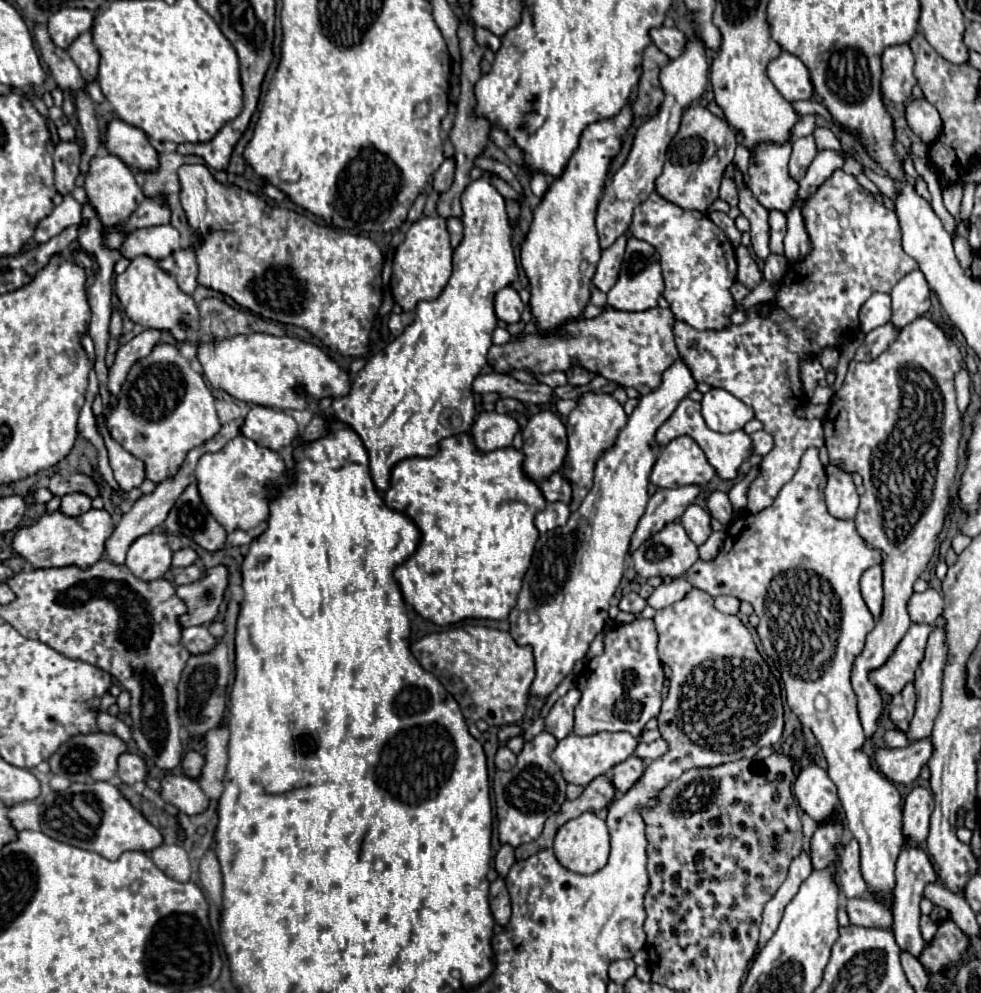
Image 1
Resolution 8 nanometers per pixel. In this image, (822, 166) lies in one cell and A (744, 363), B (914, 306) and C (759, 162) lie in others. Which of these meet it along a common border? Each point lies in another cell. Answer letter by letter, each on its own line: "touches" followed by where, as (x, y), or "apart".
A: touches (819, 185)
B: apart
C: touches (797, 193)

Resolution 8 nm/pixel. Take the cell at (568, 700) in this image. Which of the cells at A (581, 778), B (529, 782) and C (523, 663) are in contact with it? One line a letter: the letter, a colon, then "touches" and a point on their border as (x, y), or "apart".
A: touches (565, 737)
B: touches (551, 734)
C: apart

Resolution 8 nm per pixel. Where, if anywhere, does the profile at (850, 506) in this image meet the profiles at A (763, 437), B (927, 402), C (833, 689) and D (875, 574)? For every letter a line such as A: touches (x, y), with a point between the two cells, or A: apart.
A: apart
B: touches (840, 467)
C: touches (825, 501)
D: apart

